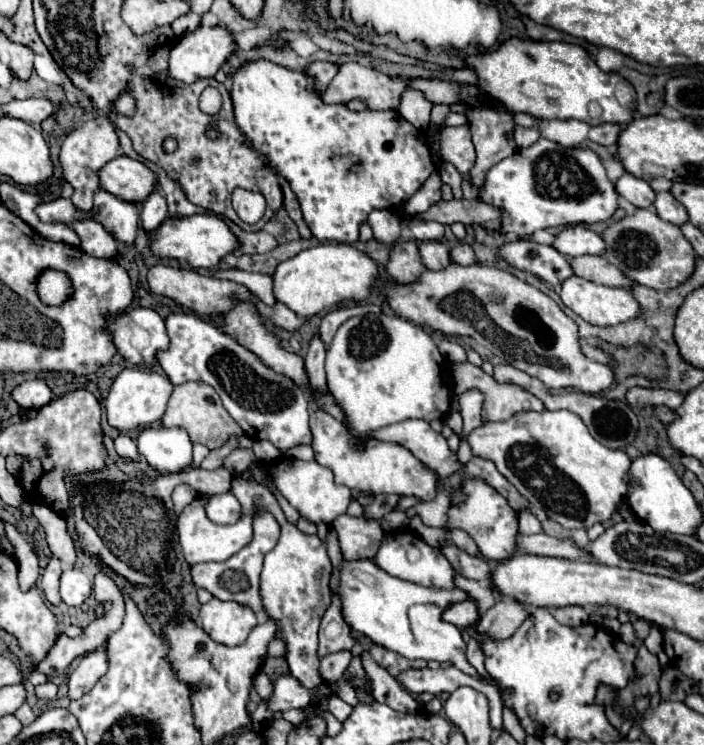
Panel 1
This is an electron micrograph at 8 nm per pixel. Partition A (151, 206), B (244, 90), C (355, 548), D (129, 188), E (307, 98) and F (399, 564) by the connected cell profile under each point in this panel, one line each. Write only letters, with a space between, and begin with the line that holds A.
A
B E
C
D
F

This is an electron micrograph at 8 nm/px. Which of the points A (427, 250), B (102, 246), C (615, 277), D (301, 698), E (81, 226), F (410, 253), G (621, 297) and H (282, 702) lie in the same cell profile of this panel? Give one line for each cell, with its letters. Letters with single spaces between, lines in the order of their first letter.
A
B E
C
D H
F
G

